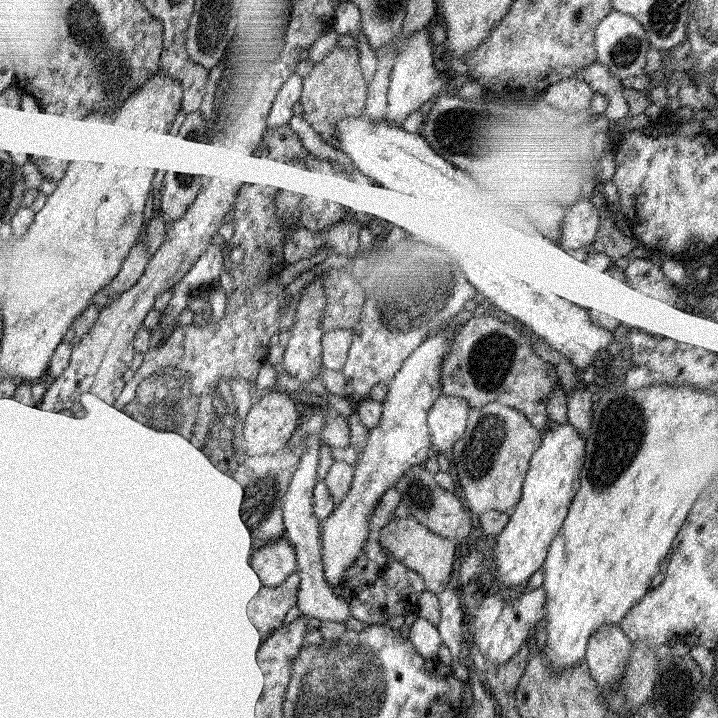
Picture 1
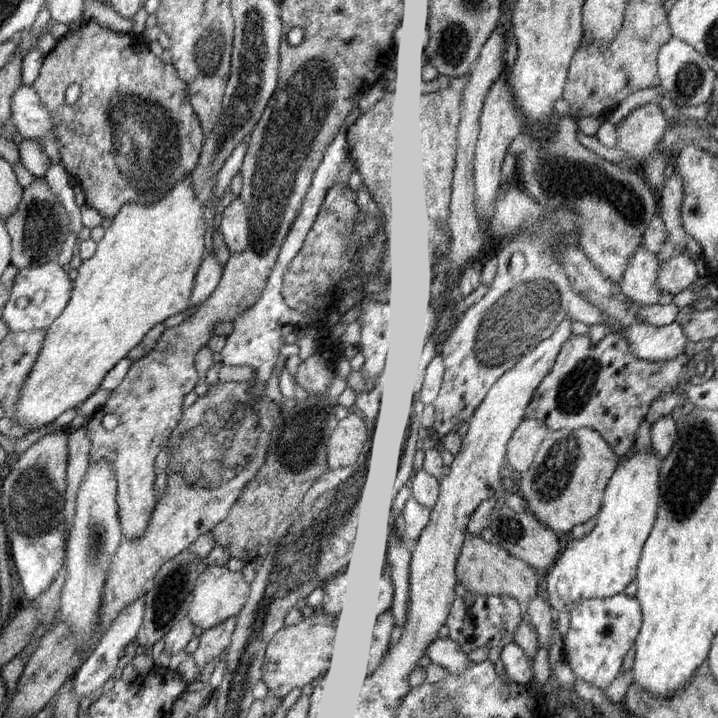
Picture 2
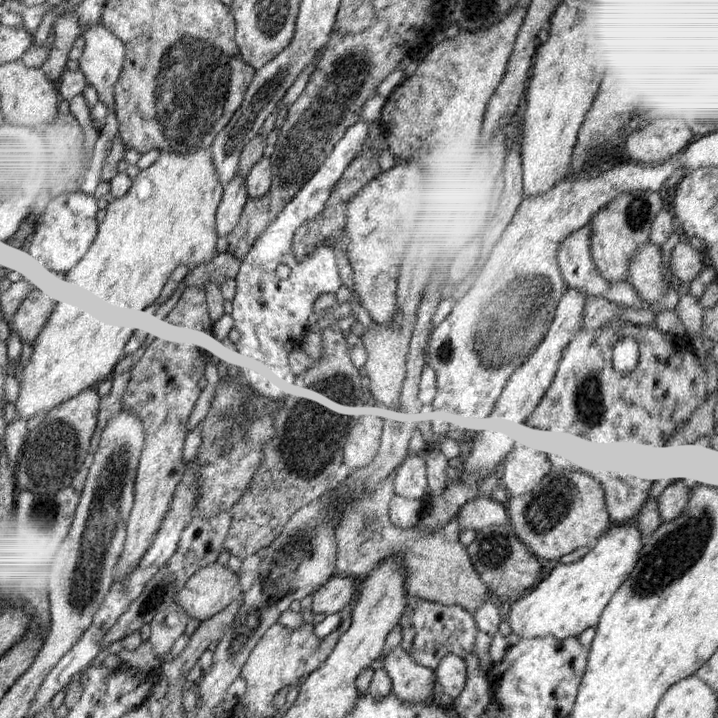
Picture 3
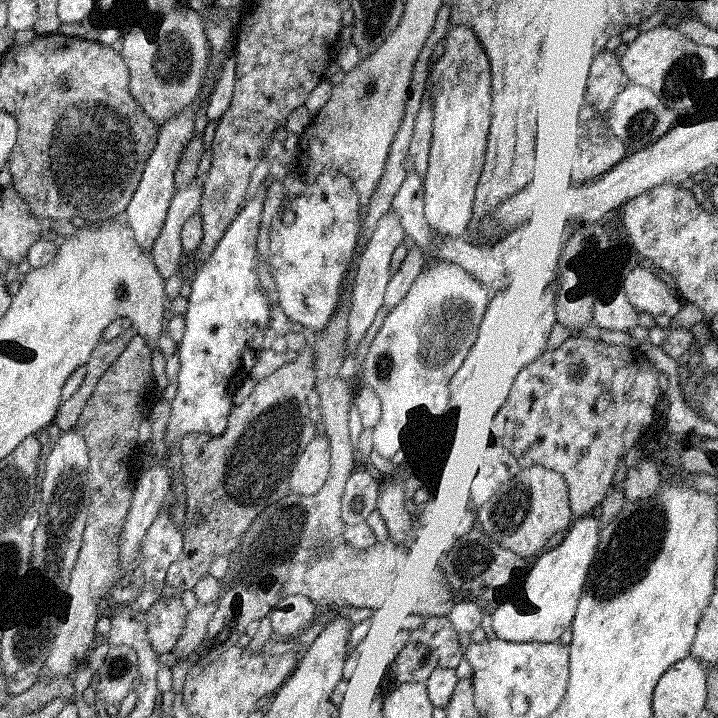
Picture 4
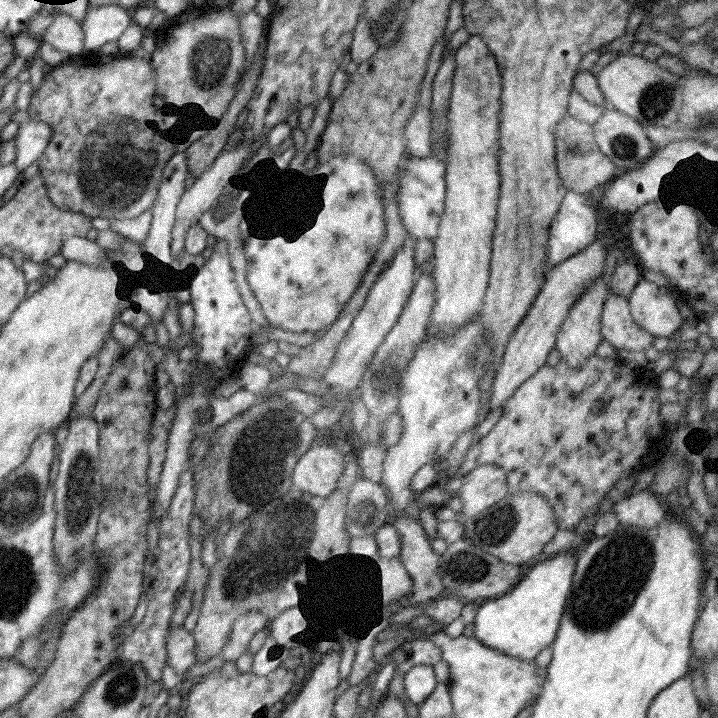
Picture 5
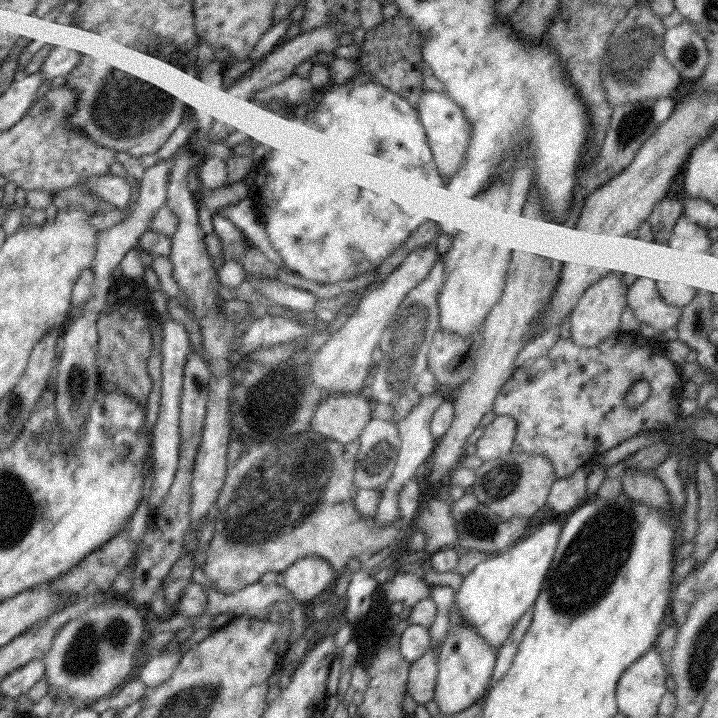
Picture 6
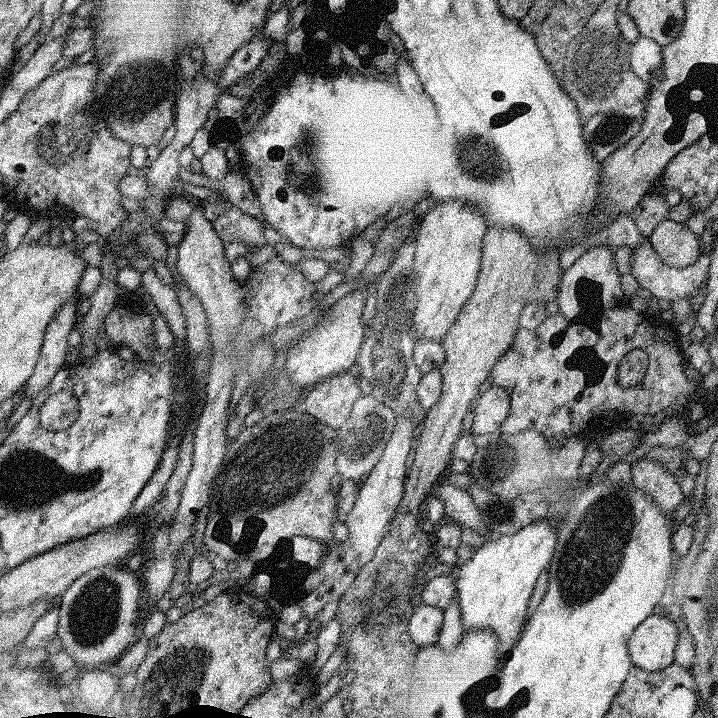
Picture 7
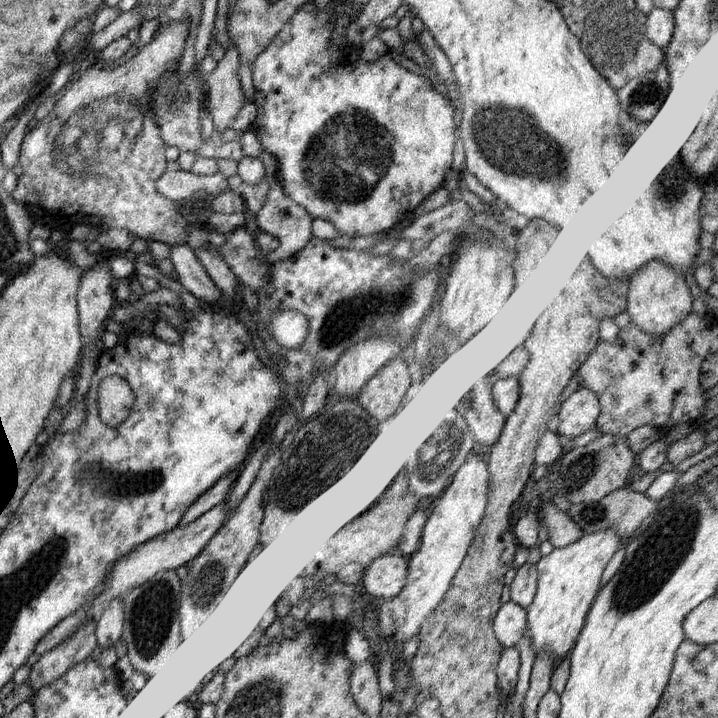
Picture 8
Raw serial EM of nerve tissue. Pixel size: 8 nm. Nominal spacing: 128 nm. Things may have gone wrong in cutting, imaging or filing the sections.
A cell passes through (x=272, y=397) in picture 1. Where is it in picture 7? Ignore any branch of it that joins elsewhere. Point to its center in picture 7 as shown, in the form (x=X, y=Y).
(x=331, y=402)

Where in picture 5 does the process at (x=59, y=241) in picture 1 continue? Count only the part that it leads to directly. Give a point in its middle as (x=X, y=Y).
(x=29, y=382)

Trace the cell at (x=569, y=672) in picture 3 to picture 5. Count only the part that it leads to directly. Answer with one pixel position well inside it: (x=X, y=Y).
(x=488, y=686)

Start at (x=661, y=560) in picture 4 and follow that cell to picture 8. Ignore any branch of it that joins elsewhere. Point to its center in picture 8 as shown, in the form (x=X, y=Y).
(x=621, y=659)

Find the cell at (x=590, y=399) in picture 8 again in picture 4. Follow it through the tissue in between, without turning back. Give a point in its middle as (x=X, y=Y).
(x=489, y=469)

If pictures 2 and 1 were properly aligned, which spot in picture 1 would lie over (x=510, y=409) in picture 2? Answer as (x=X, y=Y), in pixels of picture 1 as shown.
(x=429, y=386)

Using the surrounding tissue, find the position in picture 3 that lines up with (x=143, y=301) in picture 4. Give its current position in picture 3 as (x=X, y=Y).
(x=203, y=247)

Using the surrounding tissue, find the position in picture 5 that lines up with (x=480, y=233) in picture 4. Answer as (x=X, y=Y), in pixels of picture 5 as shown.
(x=509, y=245)

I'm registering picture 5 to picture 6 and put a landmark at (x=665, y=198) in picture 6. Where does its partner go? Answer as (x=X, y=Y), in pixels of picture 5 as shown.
(x=625, y=267)

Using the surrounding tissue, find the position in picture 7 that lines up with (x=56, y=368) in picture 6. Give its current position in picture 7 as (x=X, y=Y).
(x=70, y=358)

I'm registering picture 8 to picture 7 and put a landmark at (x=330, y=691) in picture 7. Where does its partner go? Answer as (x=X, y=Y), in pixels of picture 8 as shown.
(x=429, y=700)

